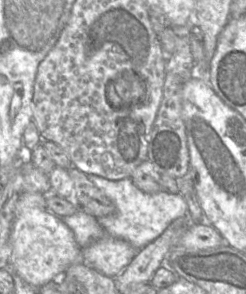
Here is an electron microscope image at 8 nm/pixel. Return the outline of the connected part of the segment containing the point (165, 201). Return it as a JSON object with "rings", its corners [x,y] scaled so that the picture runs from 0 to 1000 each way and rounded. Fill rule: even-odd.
{"rings":[[[378,592],[358,595],[358,605],[472,707],[459,728],[390,741],[398,759],[431,796],[516,820],[557,850],[630,820],[707,748],[764,738],[764,701],[732,656],[695,660],[654,646],[602,660],[561,643],[537,605],[443,612]]]}

